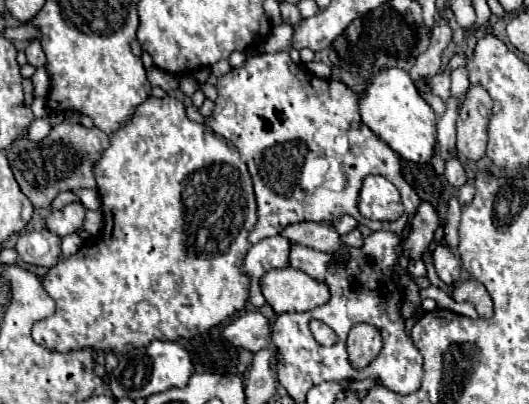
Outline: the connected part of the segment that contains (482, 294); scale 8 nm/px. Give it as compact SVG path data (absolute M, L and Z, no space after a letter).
M474 278L470 280L464 280L462 284L458 284L452 292L452 298L458 300L458 302L472 302L476 312L482 316L482 318L492 318L492 298L488 294L488 290L476 282Z

